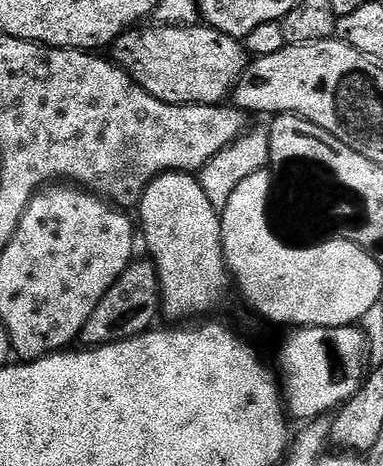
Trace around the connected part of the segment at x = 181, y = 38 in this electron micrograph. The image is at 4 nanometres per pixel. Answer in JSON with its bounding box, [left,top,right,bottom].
[110,25,246,105]

